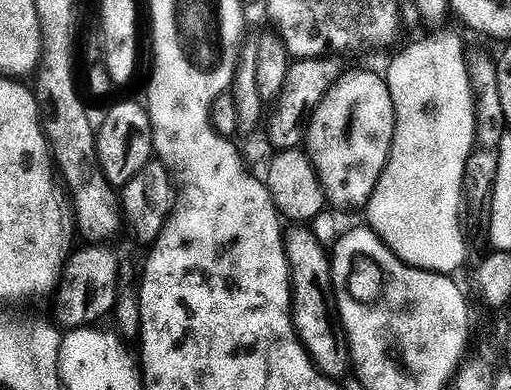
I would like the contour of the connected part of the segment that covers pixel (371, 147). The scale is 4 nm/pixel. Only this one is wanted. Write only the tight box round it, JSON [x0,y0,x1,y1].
[304,70,396,210]

